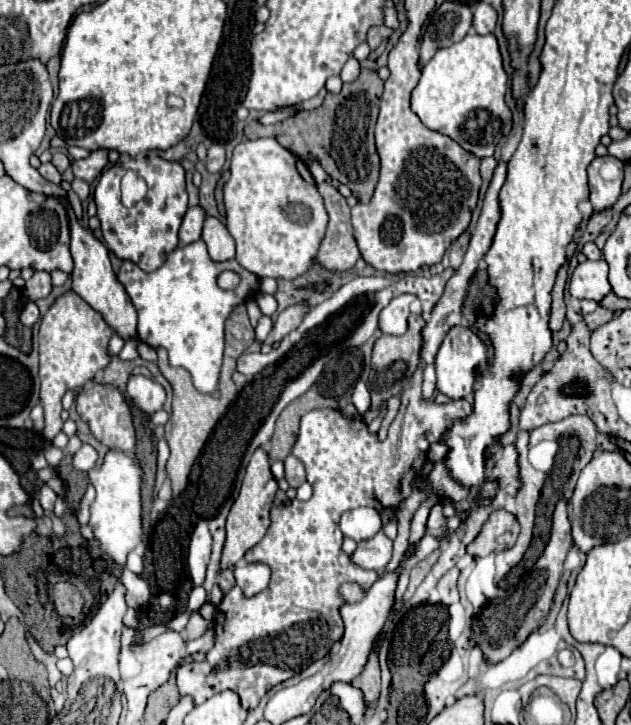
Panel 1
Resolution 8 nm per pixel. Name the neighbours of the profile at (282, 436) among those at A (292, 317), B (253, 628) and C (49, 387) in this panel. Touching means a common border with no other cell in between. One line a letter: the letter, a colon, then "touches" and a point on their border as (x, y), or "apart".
A: apart
B: touches (299, 427)
C: apart

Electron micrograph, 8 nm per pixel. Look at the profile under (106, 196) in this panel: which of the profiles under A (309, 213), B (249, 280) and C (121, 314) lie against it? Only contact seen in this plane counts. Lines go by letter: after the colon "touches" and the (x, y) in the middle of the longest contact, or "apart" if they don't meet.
A: apart
B: touches (153, 269)
C: touches (107, 248)

